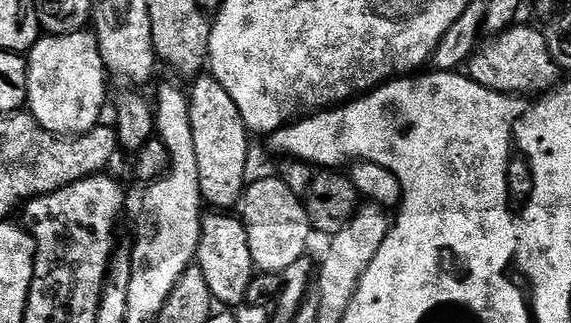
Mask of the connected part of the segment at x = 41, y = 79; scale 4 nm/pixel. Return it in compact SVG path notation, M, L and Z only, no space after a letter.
M92 32L68 33L67 35L43 35L27 54L29 74L27 75L28 112L47 131L56 133L58 137L80 137L82 133L90 133L102 120L101 112L105 109L105 77L107 70L96 36Z

